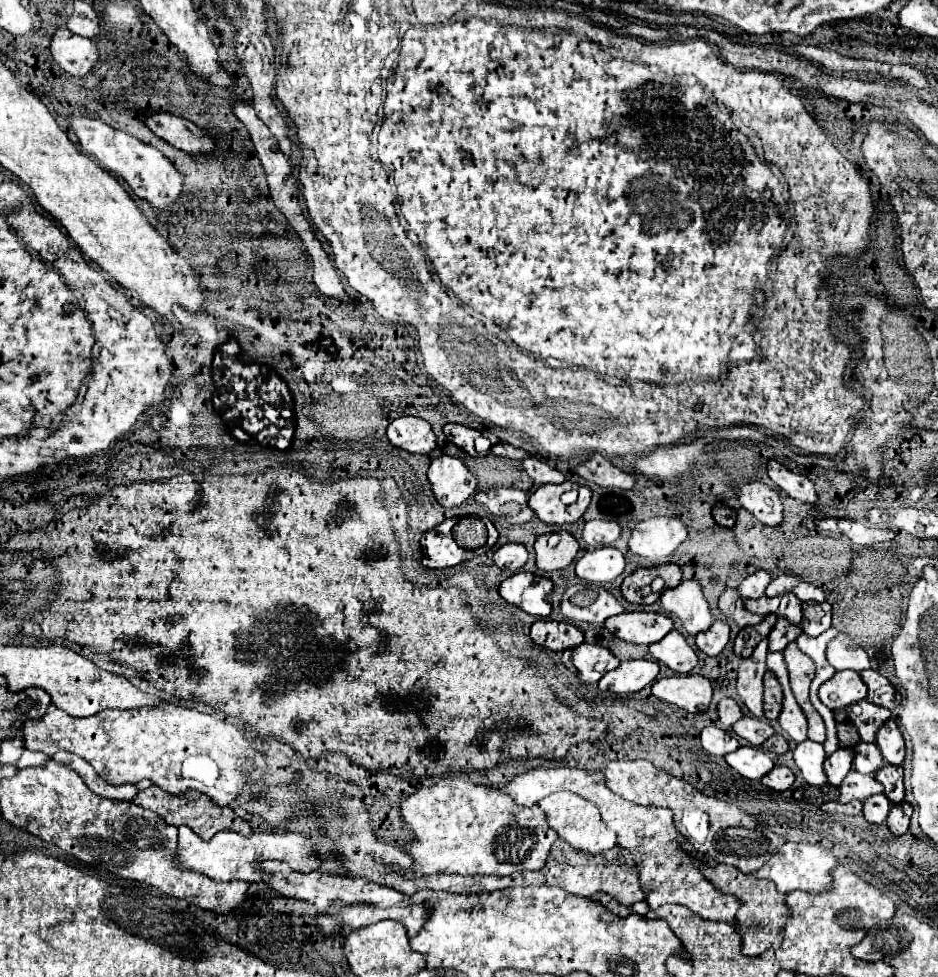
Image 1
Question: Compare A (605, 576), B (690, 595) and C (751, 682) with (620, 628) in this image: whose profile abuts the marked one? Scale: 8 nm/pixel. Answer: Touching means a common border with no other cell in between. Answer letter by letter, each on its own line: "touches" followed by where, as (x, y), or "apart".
A: apart
B: touches (666, 614)
C: apart

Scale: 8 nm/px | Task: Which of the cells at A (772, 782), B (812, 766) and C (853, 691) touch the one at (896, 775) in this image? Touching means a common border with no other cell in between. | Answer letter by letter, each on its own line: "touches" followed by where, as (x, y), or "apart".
A: apart
B: apart
C: apart

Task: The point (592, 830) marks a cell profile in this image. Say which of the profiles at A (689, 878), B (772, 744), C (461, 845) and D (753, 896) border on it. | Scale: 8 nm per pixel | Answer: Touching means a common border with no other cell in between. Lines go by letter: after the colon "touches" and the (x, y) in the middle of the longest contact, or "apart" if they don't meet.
A: touches (590, 802)
B: apart
C: touches (546, 820)
D: apart

